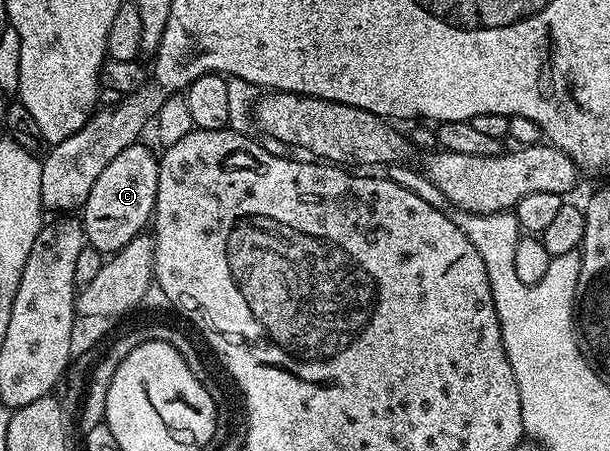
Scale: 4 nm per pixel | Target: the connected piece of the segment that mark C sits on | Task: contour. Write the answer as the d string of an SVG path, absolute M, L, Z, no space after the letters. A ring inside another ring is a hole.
M137 143L126 147L120 155L112 160L112 163L100 172L100 177L92 185L92 191L88 192L87 201L80 208L80 220L82 230L86 232L86 240L89 248L103 255L113 255L123 249L133 237L139 236L142 229L151 224L156 203L156 187L158 186L158 157L144 143Z

